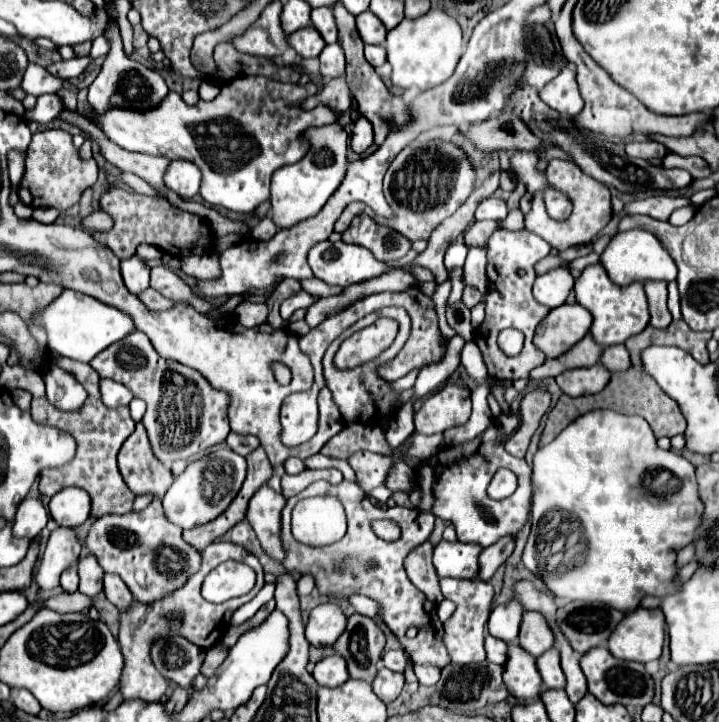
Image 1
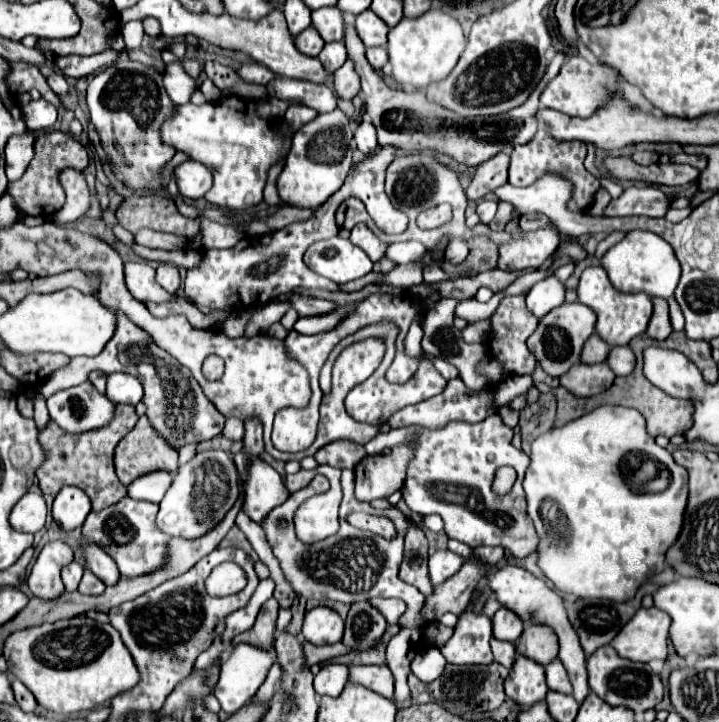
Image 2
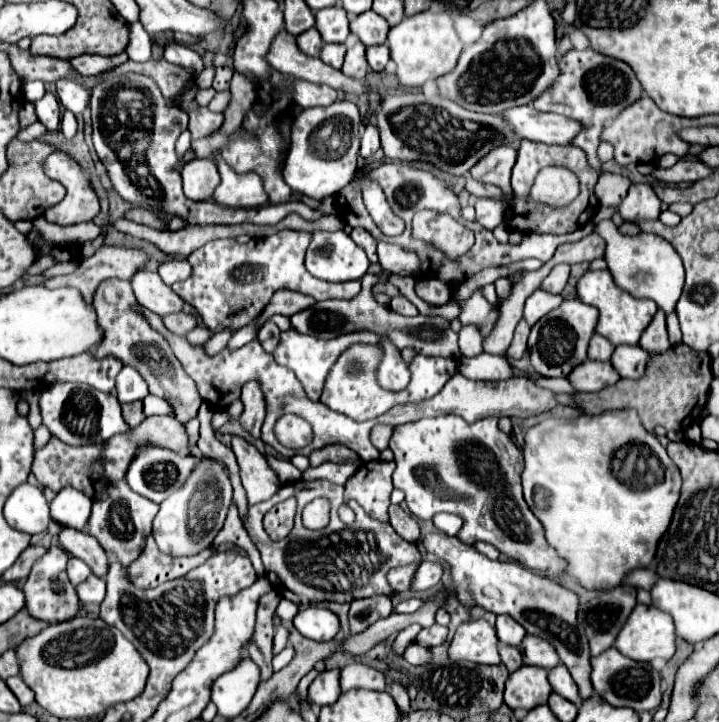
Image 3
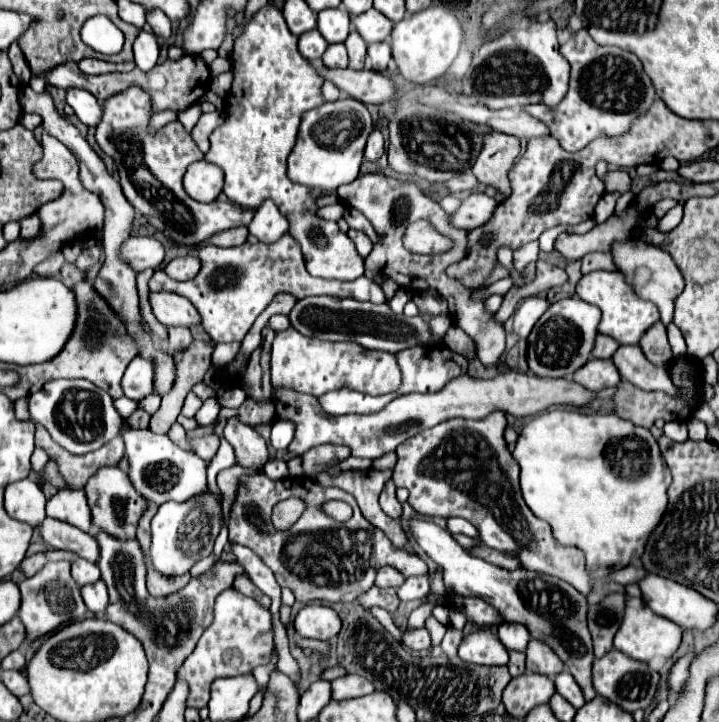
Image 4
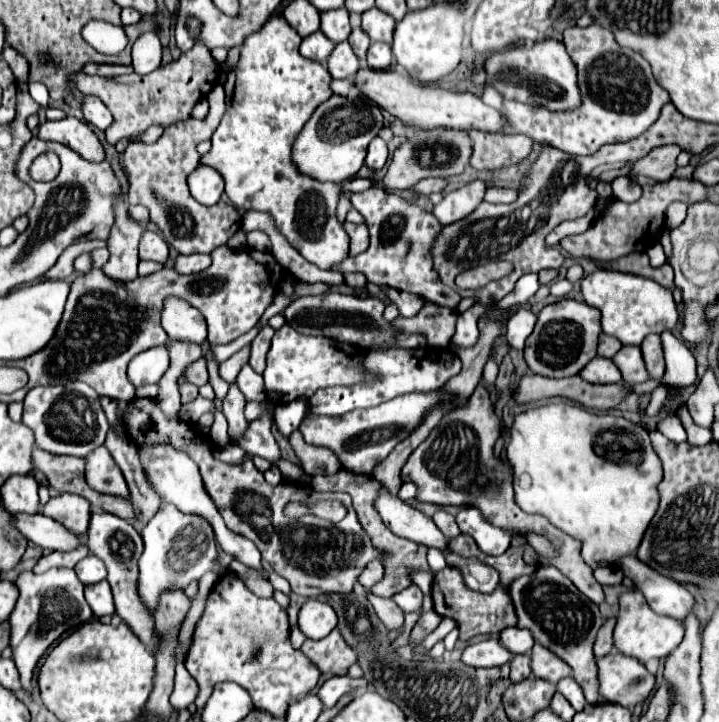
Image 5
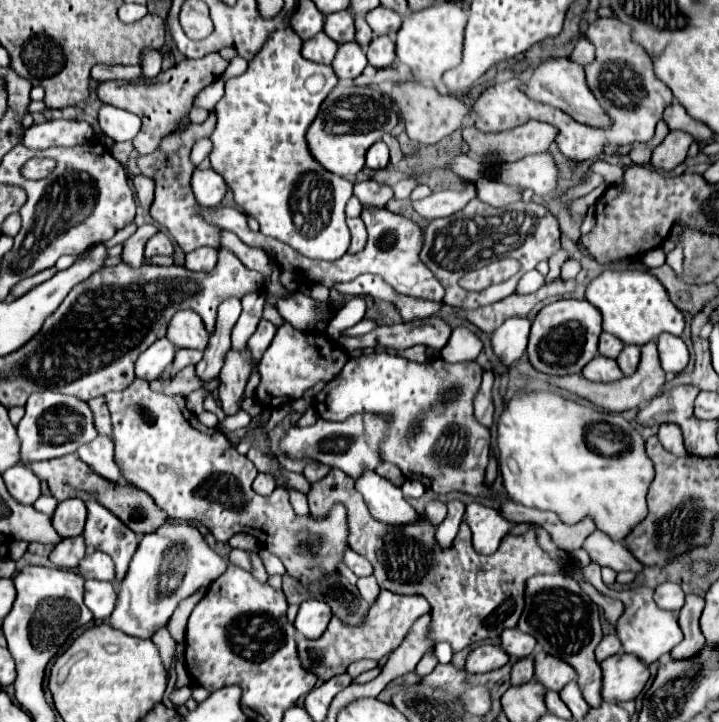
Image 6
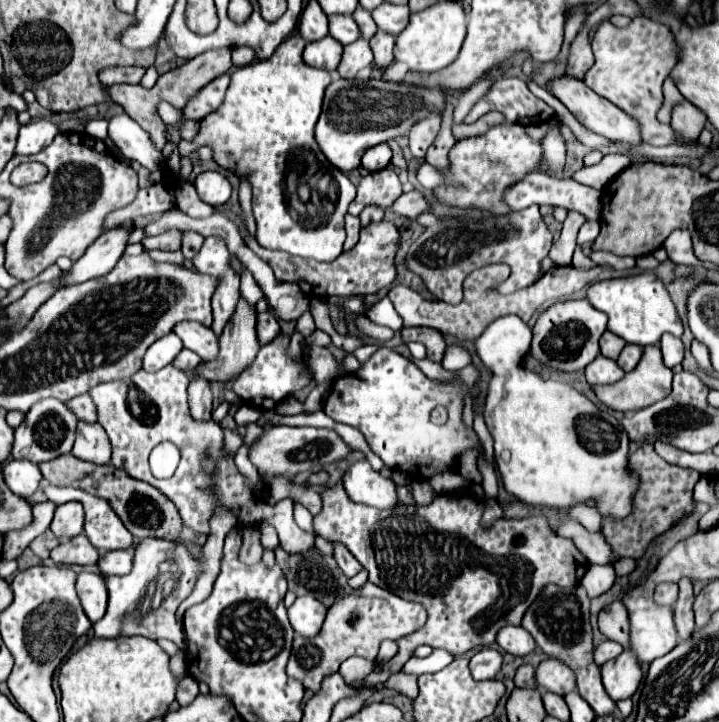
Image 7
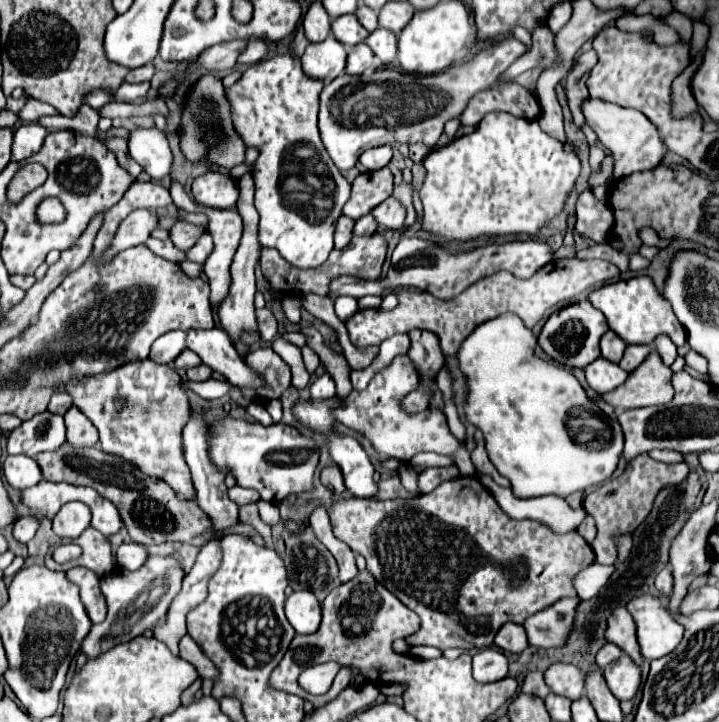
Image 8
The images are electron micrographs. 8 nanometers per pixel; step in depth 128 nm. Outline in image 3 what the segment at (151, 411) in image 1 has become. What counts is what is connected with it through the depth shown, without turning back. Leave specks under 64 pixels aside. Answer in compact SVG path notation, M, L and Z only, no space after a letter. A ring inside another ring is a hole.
M104 280L94 294L94 310L98 314L100 328L104 330L104 340L96 348L96 356L116 356L120 358L126 366L134 366L142 378L148 382L150 394L160 396L168 400L174 410L178 422L186 424L190 418L196 418L198 408L202 404L202 396L198 394L198 388L194 380L184 372L182 364L176 360L170 344L160 336L152 326L148 326L148 320L136 310L138 300L132 292L132 286L128 280Z

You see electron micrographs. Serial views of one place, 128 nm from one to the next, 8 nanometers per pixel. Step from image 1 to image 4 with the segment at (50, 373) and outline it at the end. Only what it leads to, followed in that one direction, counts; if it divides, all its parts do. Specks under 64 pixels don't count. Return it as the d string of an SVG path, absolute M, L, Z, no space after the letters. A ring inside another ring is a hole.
M52 380L44 384L40 392L28 398L28 412L32 422L42 424L56 444L76 456L98 450L98 446L120 432L122 424L120 414L112 406L112 398L88 380ZM150 430L126 432L126 456L129 461L129 479L134 488L150 502L164 504L168 500L184 502L192 496L206 492L206 462L194 452L178 448L168 436L154 434Z

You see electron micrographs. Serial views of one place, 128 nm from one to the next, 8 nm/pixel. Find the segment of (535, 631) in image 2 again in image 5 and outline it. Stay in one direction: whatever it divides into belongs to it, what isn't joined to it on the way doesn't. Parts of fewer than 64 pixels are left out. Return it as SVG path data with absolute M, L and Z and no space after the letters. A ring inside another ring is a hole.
M534 644L532 648L532 674L536 678L548 680L552 684L558 684L564 676L572 676L572 668L554 656L550 650L542 648L540 644Z

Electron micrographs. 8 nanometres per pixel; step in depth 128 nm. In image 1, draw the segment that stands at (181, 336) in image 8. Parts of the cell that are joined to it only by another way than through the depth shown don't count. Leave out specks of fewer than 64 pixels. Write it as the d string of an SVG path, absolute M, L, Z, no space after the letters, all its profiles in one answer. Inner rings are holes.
M110 378L100 380L100 392L102 392L102 402L110 408L130 404L130 400L134 398L132 392L128 392L128 388L124 388L124 384L114 382Z

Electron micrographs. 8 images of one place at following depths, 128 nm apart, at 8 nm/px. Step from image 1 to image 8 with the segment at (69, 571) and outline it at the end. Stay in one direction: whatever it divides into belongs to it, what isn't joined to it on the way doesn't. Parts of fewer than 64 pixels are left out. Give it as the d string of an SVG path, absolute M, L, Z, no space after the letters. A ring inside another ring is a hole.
M130 542L130 544L122 544L116 550L116 562L118 566L126 568L126 570L138 570L140 566L144 566L144 560L148 560L148 550L142 544Z

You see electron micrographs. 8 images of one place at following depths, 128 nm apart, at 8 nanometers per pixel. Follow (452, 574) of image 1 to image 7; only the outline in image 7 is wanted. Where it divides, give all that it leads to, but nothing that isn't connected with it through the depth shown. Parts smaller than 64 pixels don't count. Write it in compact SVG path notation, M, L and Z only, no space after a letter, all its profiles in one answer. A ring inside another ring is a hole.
M366 582L362 588L354 590L352 594L344 596L336 604L328 608L326 620L322 630L314 638L294 636L292 654L286 666L288 676L300 680L306 690L312 690L314 694L320 692L322 682L326 676L332 676L332 672L338 672L340 664L350 656L360 656L368 660L376 660L380 642L386 638L398 640L402 636L408 636L416 632L426 622L426 610L424 606L408 600L400 600L396 594Z

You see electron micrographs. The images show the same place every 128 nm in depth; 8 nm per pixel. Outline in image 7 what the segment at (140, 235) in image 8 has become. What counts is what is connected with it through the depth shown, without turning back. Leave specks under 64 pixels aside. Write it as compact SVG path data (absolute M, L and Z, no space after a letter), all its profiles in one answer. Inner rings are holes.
M120 226L120 228L114 228L112 232L102 234L100 240L90 244L86 254L78 262L74 262L70 276L64 278L60 288L90 280L90 278L106 276L124 254L124 248L128 246L128 238L132 232L134 232L134 226Z

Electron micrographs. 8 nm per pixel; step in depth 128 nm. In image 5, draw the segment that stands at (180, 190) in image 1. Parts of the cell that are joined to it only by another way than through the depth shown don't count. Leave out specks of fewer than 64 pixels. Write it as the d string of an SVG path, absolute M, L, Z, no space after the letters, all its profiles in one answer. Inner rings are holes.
M200 164L188 176L188 186L190 186L190 194L194 196L194 200L198 200L204 206L216 204L224 192L222 176L214 168L204 166L204 164Z

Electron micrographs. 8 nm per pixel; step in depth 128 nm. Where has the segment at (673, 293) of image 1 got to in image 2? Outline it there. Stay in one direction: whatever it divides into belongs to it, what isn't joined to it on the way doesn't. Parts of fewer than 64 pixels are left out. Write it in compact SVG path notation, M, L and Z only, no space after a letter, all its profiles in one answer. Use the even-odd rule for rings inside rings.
M670 298L668 300L669 305L669 316L670 316L670 322L672 325L672 328L674 331L681 331L684 329L684 315L683 312L676 304L676 300L674 298Z

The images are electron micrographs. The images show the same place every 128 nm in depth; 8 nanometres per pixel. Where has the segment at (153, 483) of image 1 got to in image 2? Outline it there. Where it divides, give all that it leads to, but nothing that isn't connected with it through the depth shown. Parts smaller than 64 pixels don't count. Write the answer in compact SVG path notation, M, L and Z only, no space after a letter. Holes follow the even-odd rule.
M144 414L139 417L138 424L118 442L116 452L114 452L114 466L116 466L116 474L118 474L120 482L124 486L128 486L134 478L146 474L146 472L152 472L152 470L176 472L178 470L178 450L172 448L156 430L152 430L152 426Z

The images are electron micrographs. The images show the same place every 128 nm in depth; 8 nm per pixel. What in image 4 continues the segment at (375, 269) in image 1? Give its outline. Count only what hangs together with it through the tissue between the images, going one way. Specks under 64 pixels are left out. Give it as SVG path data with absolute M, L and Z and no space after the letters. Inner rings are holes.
M264 6L254 14L244 34L234 42L232 62L234 62L234 72L232 72L234 82L228 96L224 98L226 116L224 116L224 122L210 134L212 146L208 154L204 156L204 160L222 168L226 176L224 194L242 208L258 208L264 200L272 200L278 206L280 214L284 214L284 218L290 222L288 232L300 244L304 260L306 260L306 268L312 276L336 278L336 280L356 280L364 276L364 260L358 256L354 242L348 238L348 234L344 234L336 222L328 222L316 216L318 206L316 206L316 198L312 190L302 184L294 184L292 180L288 180L288 174L286 174L286 154L292 150L296 142L302 114L324 102L322 98L324 78L320 76L320 72L316 72L316 66L312 62L300 56L298 38L292 36L278 8Z

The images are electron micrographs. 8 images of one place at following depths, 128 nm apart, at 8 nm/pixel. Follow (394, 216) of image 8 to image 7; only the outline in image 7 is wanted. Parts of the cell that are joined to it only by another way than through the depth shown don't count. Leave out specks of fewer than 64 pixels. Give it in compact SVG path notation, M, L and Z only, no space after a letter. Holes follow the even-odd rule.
M412 190L408 194L398 196L390 208L392 208L392 212L414 220L418 214L422 214L422 212L426 212L430 208L430 202L422 196L422 192Z

